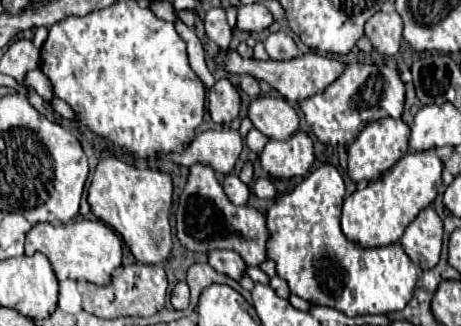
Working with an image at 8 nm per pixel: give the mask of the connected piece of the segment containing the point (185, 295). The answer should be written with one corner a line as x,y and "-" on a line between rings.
178,282
172,290
172,296
170,296
170,302
176,310
186,310
188,304
190,304
190,290
188,290
188,284
186,282

